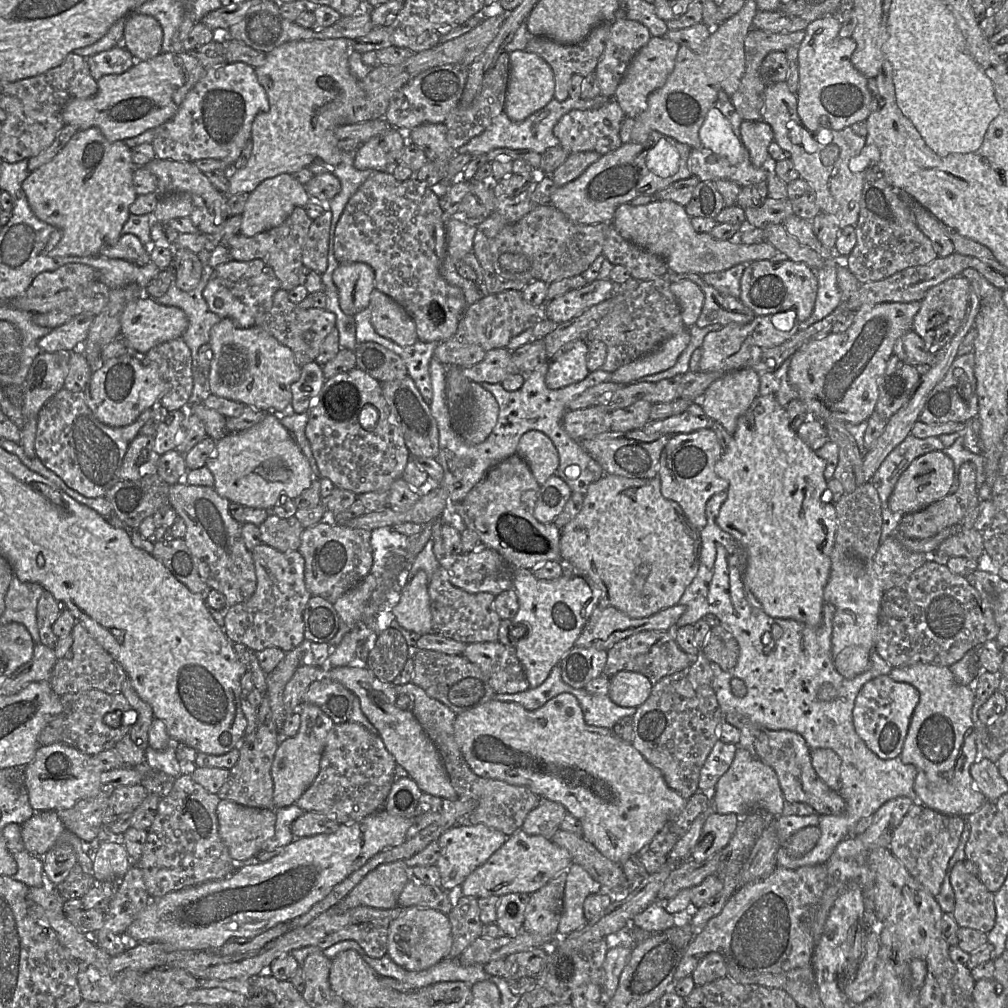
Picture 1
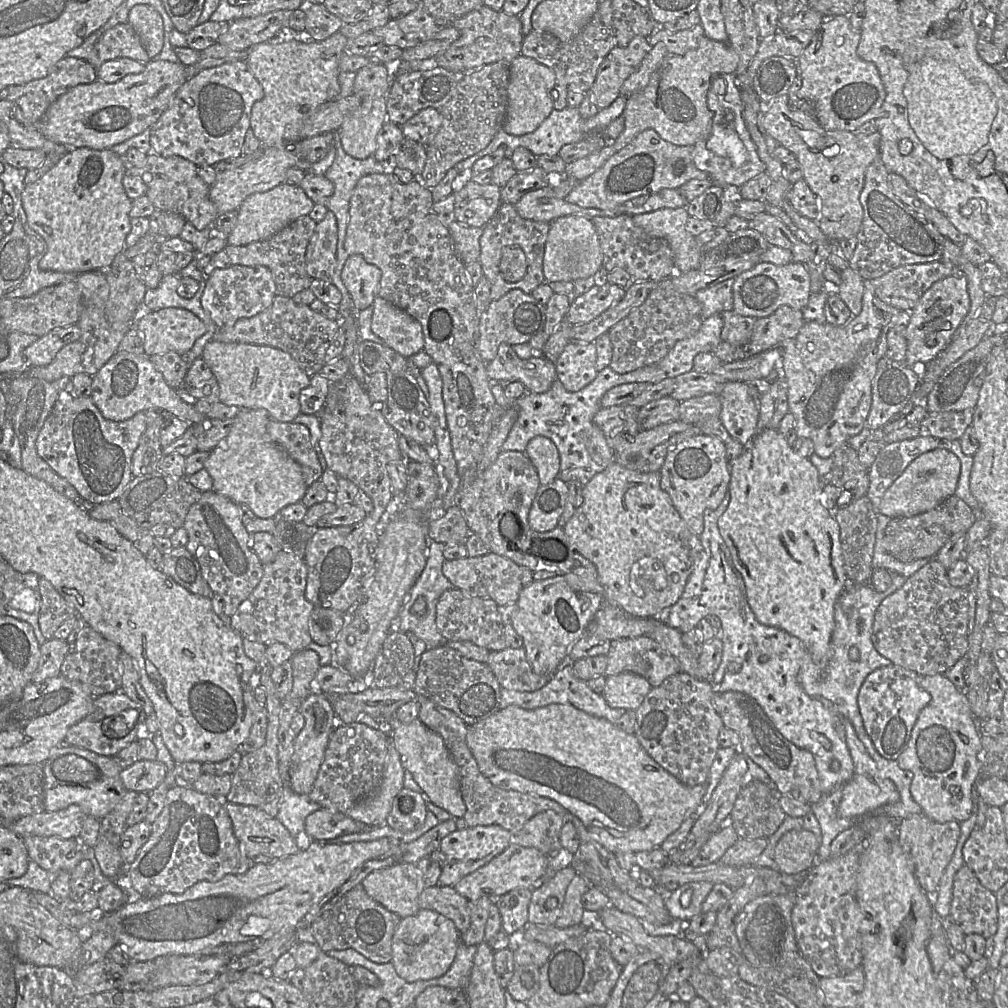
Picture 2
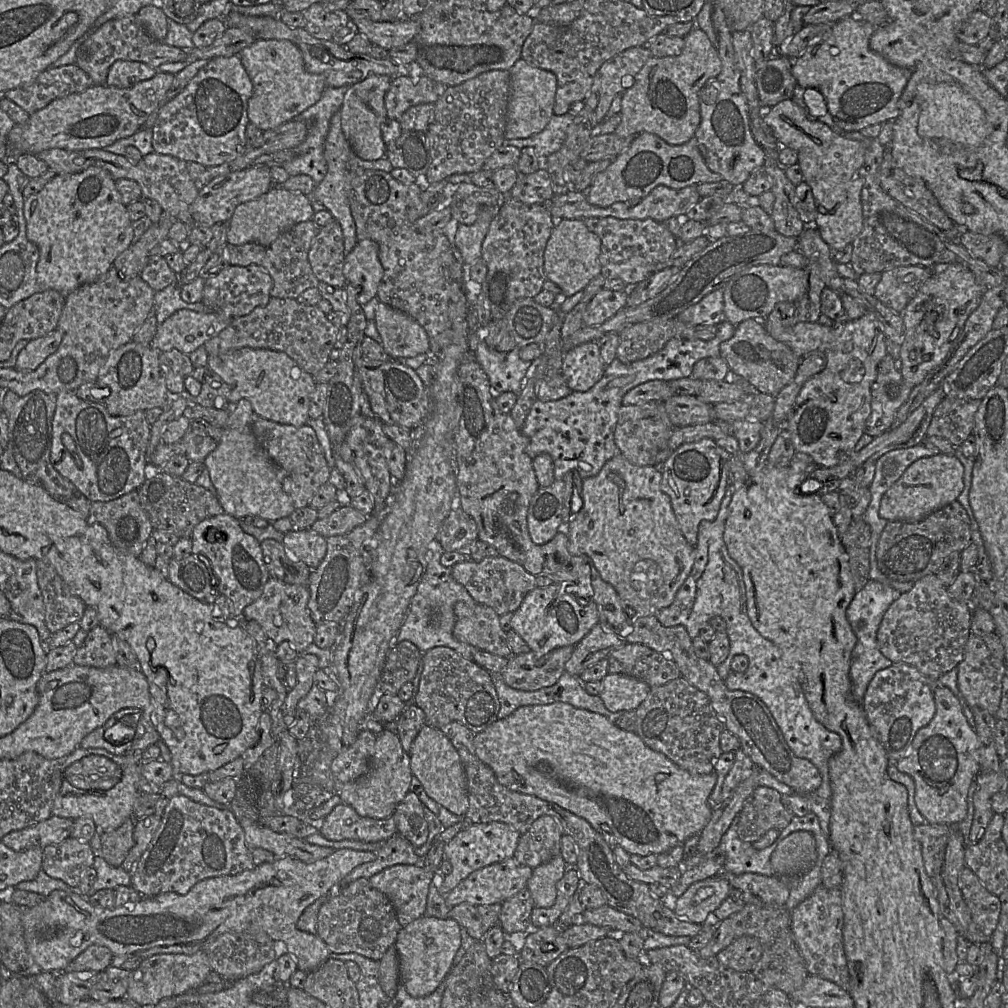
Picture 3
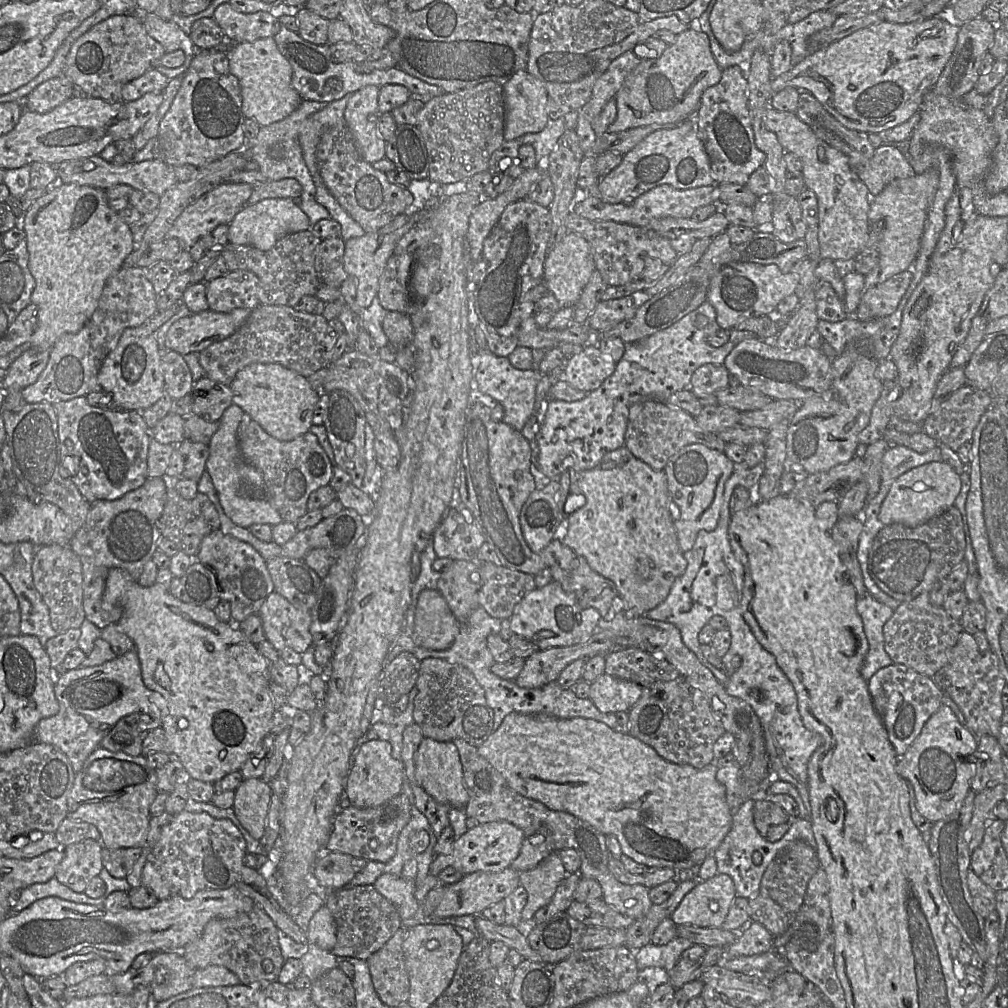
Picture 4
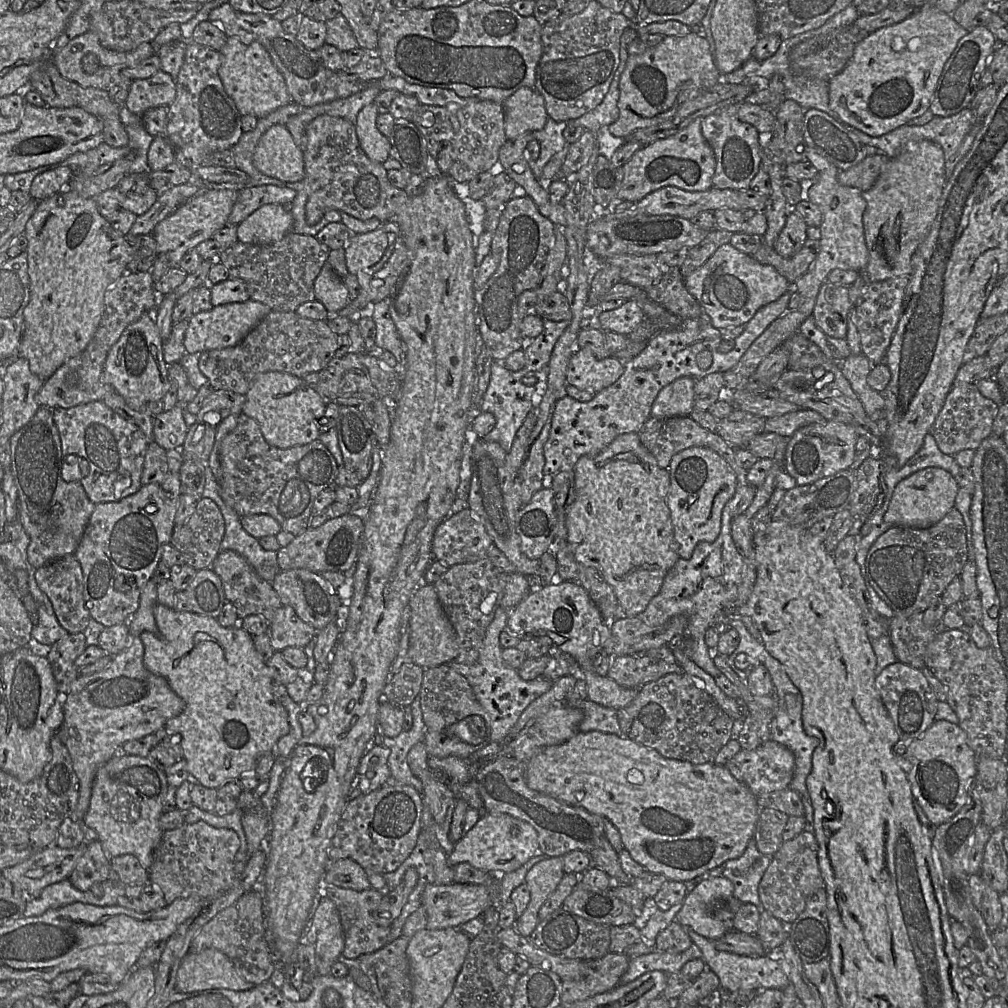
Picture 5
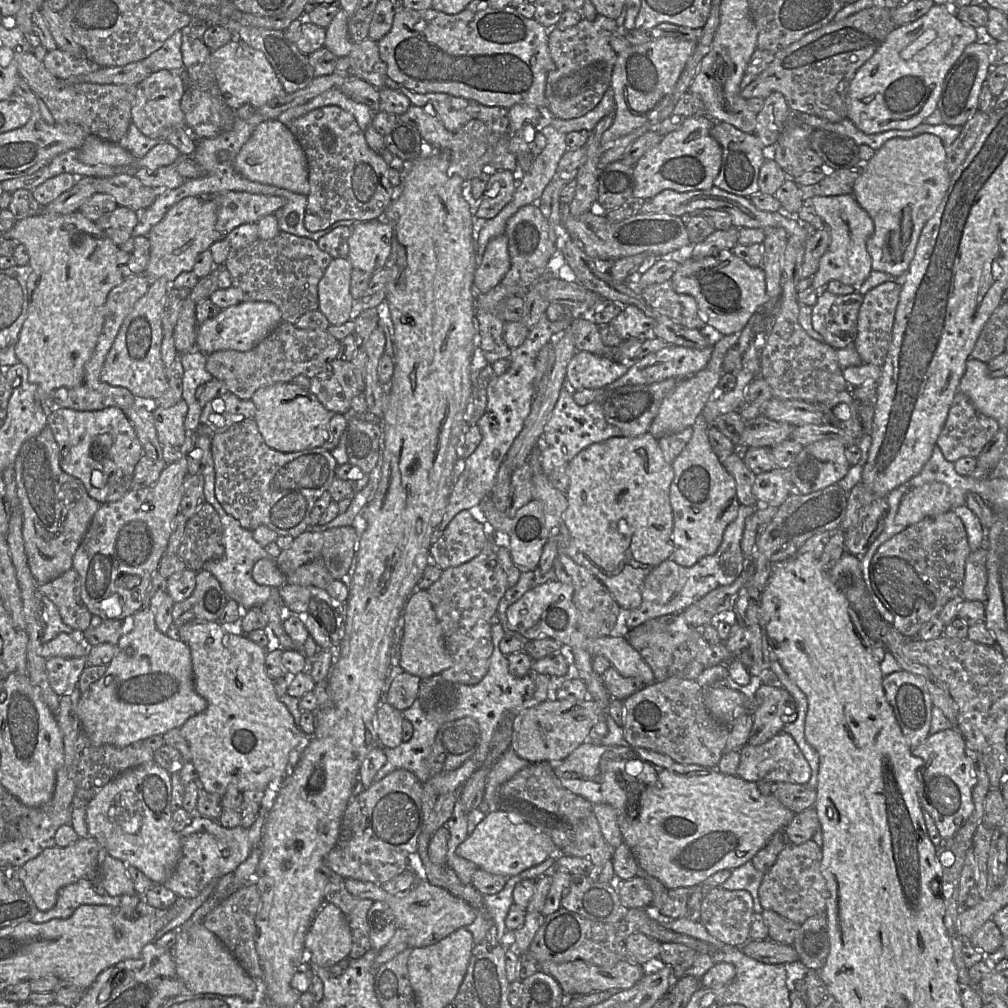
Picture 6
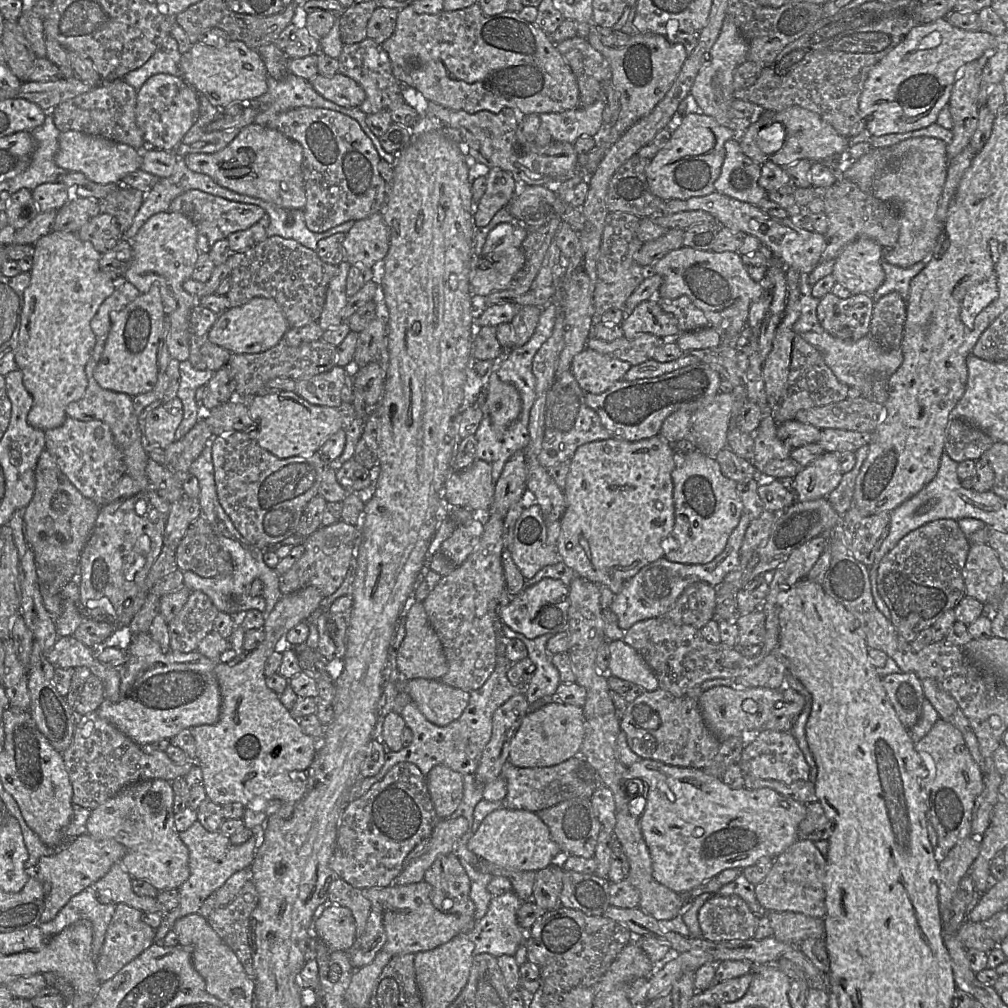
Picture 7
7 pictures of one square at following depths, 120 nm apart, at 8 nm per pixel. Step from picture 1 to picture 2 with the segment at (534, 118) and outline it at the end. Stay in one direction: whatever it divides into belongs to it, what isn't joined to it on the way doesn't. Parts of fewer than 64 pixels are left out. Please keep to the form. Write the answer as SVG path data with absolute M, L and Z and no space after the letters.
M620 95L610 106L599 110L595 116L587 119L580 115L579 109L577 107L567 106L563 110L556 110L554 108L550 115L539 125L535 131L522 136L510 135L502 128L495 134L485 149L465 160L460 161L455 165L455 168L459 174L467 177L470 174L473 164L477 160L487 154L491 154L498 148L506 148L507 150L514 151L519 147L524 147L530 150L535 156L558 156L559 150L564 145L580 142L586 139L589 135L605 135L605 130L608 125L623 115L626 101L627 97Z

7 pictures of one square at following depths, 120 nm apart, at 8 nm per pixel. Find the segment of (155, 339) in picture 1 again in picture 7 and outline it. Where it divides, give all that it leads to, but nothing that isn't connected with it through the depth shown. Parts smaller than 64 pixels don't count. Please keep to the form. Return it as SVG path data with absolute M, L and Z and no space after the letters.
M254 297L242 306L228 308L219 314L208 337L210 342L232 354L256 354L277 345L289 328L280 305L274 299Z

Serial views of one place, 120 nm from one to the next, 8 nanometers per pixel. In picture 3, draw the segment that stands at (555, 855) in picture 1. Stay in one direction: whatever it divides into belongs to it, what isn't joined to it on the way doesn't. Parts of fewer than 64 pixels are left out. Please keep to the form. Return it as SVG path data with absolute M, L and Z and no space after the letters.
M514 857L491 864L469 874L445 897L445 902L450 908L461 903L502 904L527 887L532 871Z

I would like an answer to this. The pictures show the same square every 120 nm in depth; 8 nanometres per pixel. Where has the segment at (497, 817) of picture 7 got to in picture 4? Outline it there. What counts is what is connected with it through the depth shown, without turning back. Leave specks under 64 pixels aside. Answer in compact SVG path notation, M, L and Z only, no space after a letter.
M508 821L479 823L456 838L450 854L435 856L430 866L431 875L438 876L448 866L456 868L463 875L476 871L501 871L511 866L517 858L525 838L523 830Z

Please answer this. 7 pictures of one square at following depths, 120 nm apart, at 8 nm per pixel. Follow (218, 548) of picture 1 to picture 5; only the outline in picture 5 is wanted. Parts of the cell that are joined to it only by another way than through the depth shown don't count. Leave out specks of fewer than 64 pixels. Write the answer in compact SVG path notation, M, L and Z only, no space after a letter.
M233 550L220 551L211 568L221 578L225 597L234 605L239 618L261 615L269 624L274 620L276 611L283 604L272 583L260 578L243 556Z

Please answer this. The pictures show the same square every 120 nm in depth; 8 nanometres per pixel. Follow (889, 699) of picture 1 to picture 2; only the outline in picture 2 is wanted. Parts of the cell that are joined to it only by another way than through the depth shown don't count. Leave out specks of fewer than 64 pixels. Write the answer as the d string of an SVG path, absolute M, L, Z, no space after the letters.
M891 665L869 674L860 688L857 702L865 731L886 759L897 760L905 750L919 713L931 701L930 694L919 686L920 677L901 666Z

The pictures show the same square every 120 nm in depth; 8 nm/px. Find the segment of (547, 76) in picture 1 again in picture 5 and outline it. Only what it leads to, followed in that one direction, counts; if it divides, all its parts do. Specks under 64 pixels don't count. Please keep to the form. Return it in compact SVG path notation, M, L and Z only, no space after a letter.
M535 88L518 89L503 102L503 109L508 140L543 129L549 118L544 98Z

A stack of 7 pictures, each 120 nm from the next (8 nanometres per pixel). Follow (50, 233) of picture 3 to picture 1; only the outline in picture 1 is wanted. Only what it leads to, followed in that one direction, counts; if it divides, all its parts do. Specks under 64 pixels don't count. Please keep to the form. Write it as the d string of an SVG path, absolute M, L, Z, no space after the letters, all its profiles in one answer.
M90 127L78 130L50 162L28 174L22 189L32 212L62 232L59 243L48 253L50 257L98 256L102 249L116 244L130 215L129 207L137 197L133 185L135 168L131 148L124 141L110 142L97 127Z

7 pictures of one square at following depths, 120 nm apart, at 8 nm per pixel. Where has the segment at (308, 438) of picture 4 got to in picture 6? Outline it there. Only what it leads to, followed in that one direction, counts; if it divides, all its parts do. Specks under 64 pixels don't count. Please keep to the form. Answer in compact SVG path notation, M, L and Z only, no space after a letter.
M244 419L223 432L213 434L211 451L215 470L215 496L224 511L249 531L264 525L278 536L293 538L307 530L312 508L320 496L328 491L338 467L331 452L323 447L291 453L269 448L254 419Z

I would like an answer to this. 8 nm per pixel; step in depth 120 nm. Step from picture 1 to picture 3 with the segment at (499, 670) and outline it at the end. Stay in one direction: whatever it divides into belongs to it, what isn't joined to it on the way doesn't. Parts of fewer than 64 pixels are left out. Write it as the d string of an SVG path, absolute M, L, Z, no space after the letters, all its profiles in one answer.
M574 647L556 648L540 657L532 651L512 655L499 676L516 690L536 691L552 686L565 671L565 663L571 657Z

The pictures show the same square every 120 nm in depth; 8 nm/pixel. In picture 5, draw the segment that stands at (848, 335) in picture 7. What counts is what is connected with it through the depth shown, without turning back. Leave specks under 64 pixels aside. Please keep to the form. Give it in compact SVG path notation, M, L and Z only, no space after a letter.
M825 281L819 290L812 316L826 336L838 339L847 336L848 315L852 308L848 287Z

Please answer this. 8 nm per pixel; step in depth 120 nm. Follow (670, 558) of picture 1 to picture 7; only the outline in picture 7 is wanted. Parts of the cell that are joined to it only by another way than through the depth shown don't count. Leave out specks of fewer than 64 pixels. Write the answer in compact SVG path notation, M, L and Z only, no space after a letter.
M659 435L639 441L609 438L581 445L577 448L570 462L570 469L563 489L566 499L566 510L560 519L561 531L556 543L557 552L561 560L583 577L597 585L608 587L614 594L621 591L623 585L635 576L644 566L663 558L668 548L672 548L672 531L675 522L675 507L673 499L674 485L672 472L677 465L680 452L675 452L673 445Z

